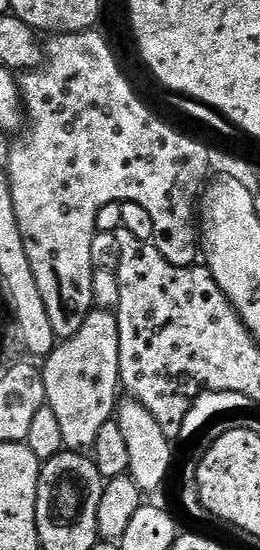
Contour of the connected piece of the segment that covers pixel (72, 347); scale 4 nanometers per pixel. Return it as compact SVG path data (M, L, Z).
M111 310L98 312L92 311L77 335L59 344L42 366L47 406L56 413L63 446L71 452L89 452L101 427L117 412L121 386L119 321Z

